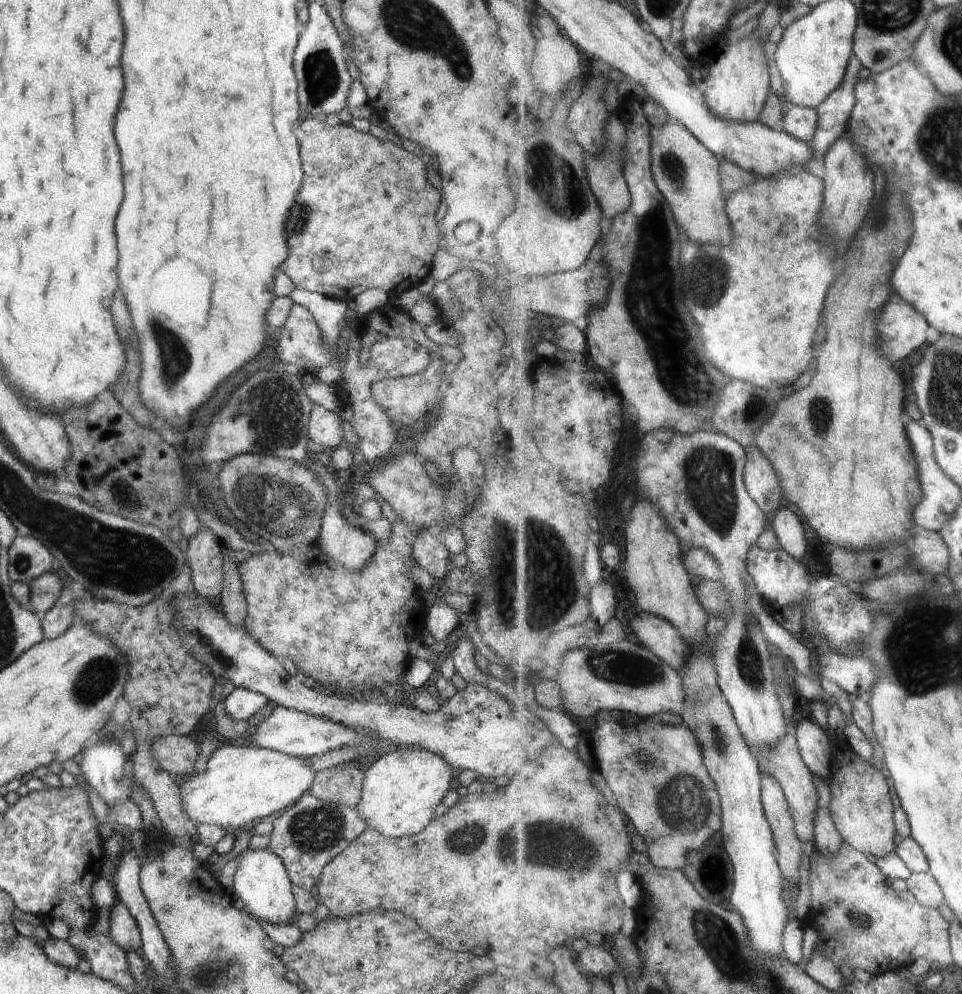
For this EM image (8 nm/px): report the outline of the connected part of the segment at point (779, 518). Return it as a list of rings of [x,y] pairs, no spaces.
[[[784,506],[773,520],[773,528],[782,542],[782,547],[798,562],[802,562],[808,550],[808,540],[806,540],[806,528],[796,513],[794,508]]]

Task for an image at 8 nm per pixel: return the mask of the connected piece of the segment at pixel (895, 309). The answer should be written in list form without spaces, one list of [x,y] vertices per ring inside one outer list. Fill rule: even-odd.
[[[894,292],[894,298],[890,298],[881,322],[882,346],[890,360],[900,364],[901,360],[922,348],[928,342],[928,330],[930,324],[926,316],[914,310],[900,294]]]

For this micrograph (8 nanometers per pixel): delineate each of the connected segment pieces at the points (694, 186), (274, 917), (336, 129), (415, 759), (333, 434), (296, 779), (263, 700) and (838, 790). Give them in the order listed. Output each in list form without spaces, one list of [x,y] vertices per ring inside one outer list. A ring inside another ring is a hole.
[[[680,122],[666,124],[664,128],[655,130],[653,137],[653,172],[655,179],[670,202],[675,212],[679,226],[682,228],[685,237],[694,242],[706,242],[706,244],[730,244],[732,234],[732,220],[728,218],[726,198],[722,196],[722,159],[714,154],[686,125]]]
[[[246,848],[239,854],[238,868],[233,879],[233,898],[239,898],[244,903],[243,910],[260,922],[270,924],[291,924],[294,922],[297,909],[291,892],[292,883],[281,858],[270,850],[250,850]]]
[[[309,116],[298,126],[298,150],[302,158],[302,170],[304,170],[304,182],[300,192],[296,194],[296,202],[290,208],[290,218],[286,218],[286,242],[290,256],[282,262],[279,272],[283,272],[292,280],[296,288],[320,293],[327,297],[340,300],[352,301],[356,296],[364,293],[360,288],[376,288],[384,291],[387,296],[402,294],[404,291],[416,288],[422,284],[432,270],[432,261],[434,254],[440,248],[440,239],[442,229],[440,225],[440,216],[442,214],[441,191],[433,187],[426,177],[426,159],[416,157],[409,151],[406,151],[395,139],[381,141],[374,137],[370,132],[363,133],[356,130],[350,123],[341,123],[339,126],[331,126],[323,118]]]
[[[392,747],[379,753],[377,760],[364,773],[360,802],[356,812],[364,818],[368,829],[382,832],[388,838],[408,838],[420,834],[435,817],[436,806],[442,802],[457,771],[451,768],[443,758],[423,748]]]
[[[313,404],[309,416],[309,439],[325,449],[334,450],[345,441],[342,423],[333,412],[320,404]]]
[[[225,742],[213,751],[207,763],[202,774],[192,773],[178,781],[182,808],[194,824],[214,824],[227,833],[284,812],[310,792],[315,777],[308,758],[242,742]]]
[[[236,687],[221,704],[230,718],[246,722],[252,718],[254,713],[258,714],[262,708],[267,707],[269,700],[264,695]]]
[[[846,750],[846,754],[839,756],[836,764],[832,765],[832,774],[834,774],[834,782],[832,782],[832,818],[840,830],[840,834],[844,836],[847,844],[852,844],[860,852],[867,854],[869,857],[875,859],[890,856],[898,852],[898,845],[896,845],[896,824],[894,824],[894,802],[892,802],[892,788],[888,784],[888,780],[884,778],[884,774],[872,766],[866,759],[860,757],[856,760],[851,760],[850,756],[854,754],[854,750]]]

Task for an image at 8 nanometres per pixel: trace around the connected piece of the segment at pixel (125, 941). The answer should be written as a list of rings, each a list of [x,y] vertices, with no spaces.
[[[122,903],[112,904],[109,915],[110,931],[108,936],[116,942],[124,952],[128,948],[138,950],[142,946],[140,930],[136,920],[130,916],[128,908]]]

